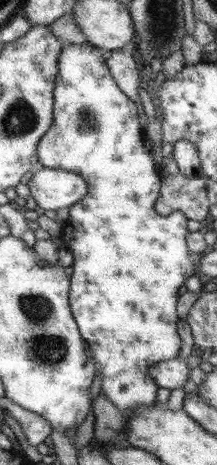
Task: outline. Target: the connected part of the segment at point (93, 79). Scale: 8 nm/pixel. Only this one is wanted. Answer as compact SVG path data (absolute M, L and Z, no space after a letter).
M71 44L67 45L59 57L59 75L57 75L54 87L54 121L49 131L38 143L37 156L38 167L64 170L78 173L87 179L89 183L89 193L85 195L81 202L75 203L69 208L69 217L62 225L60 239L67 249L71 250L73 258L73 273L70 275L70 307L75 307L75 317L79 331L86 340L92 353L92 360L95 364L96 375L101 377L101 395L119 409L126 417L135 415L141 407L151 407L155 405L157 399L158 381L150 375L151 367L157 366L159 362L172 360L178 357L181 349L181 339L177 335L177 299L179 299L179 287L195 273L195 265L189 257L189 249L185 247L185 225L187 218L180 211L174 211L171 215L159 215L155 210L155 203L161 195L162 177L158 172L155 160L151 157L151 151L143 143L143 131L141 123L137 117L137 105L131 101L124 91L119 89L113 76L110 74L106 64L106 59L111 55L110 51L95 47L93 44Z

